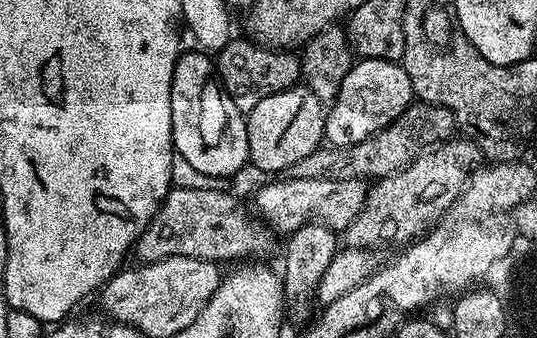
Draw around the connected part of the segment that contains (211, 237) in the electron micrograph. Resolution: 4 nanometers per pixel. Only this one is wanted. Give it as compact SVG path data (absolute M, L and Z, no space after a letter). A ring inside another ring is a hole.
M218 188L170 189L147 229L137 238L138 260L146 264L169 257L193 257L225 265L228 259L269 255L276 247L278 250L279 239L273 228L260 218L249 216L235 196L224 195L222 191Z

